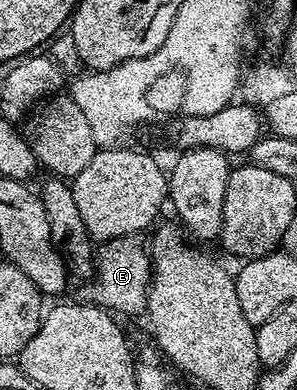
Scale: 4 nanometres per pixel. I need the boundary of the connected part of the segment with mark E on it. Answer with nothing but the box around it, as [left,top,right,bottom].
[84,236,151,315]

